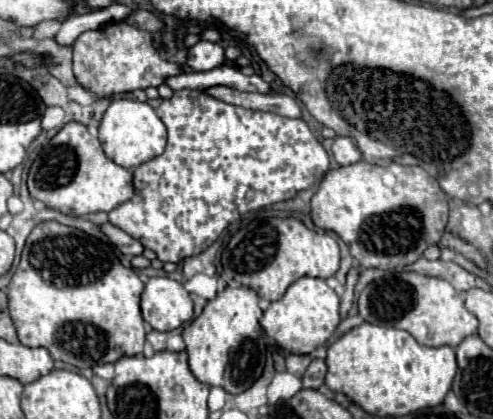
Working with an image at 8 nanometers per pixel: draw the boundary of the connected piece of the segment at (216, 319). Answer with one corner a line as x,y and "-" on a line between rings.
228,286
204,306
196,320
184,328
182,338
186,342
190,370
202,384
220,386
230,394
240,394
262,376
266,342
260,326
262,310
258,302
260,298
256,292
252,292
252,288

